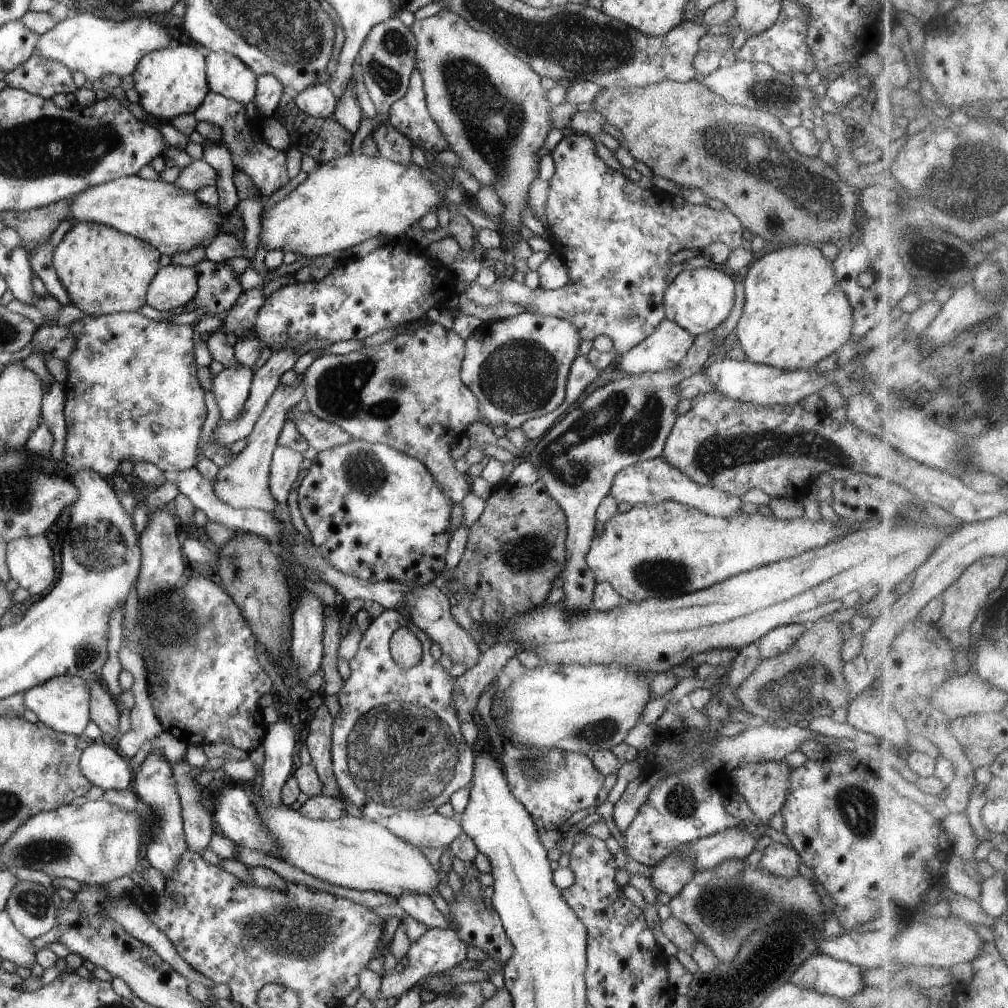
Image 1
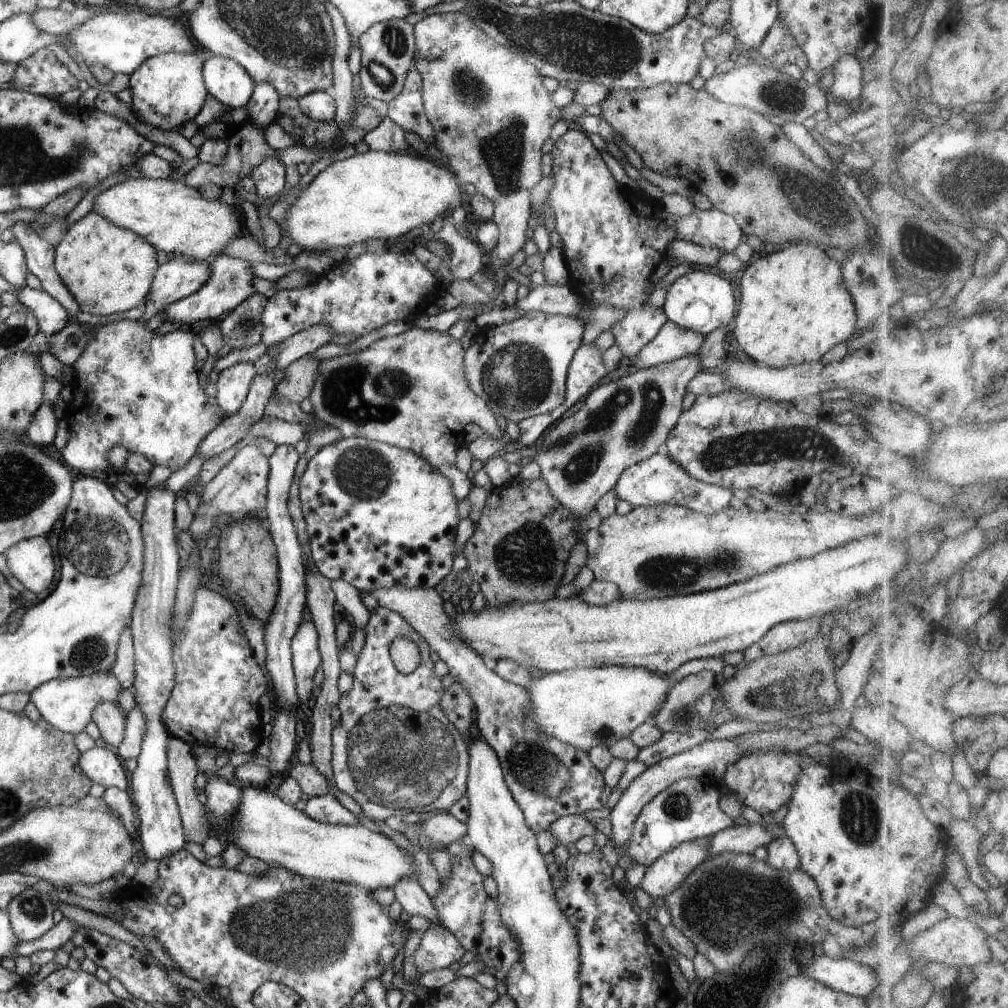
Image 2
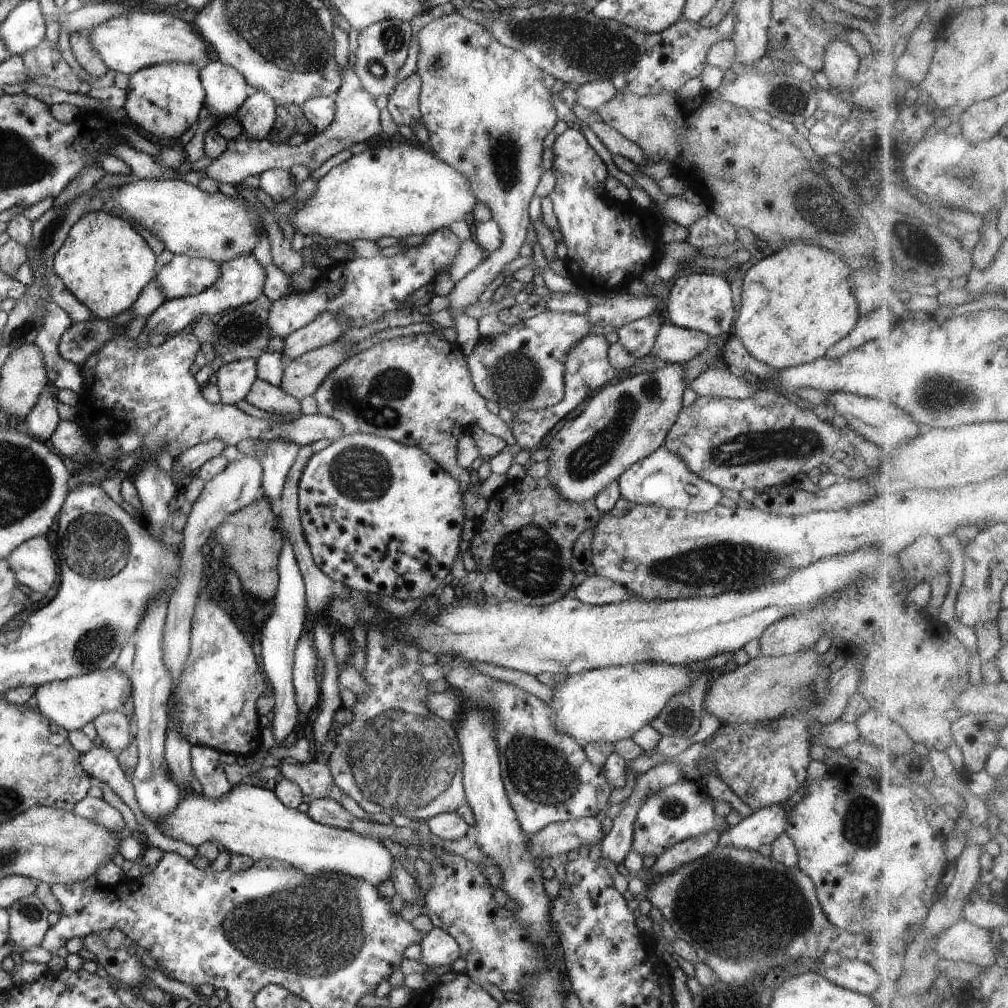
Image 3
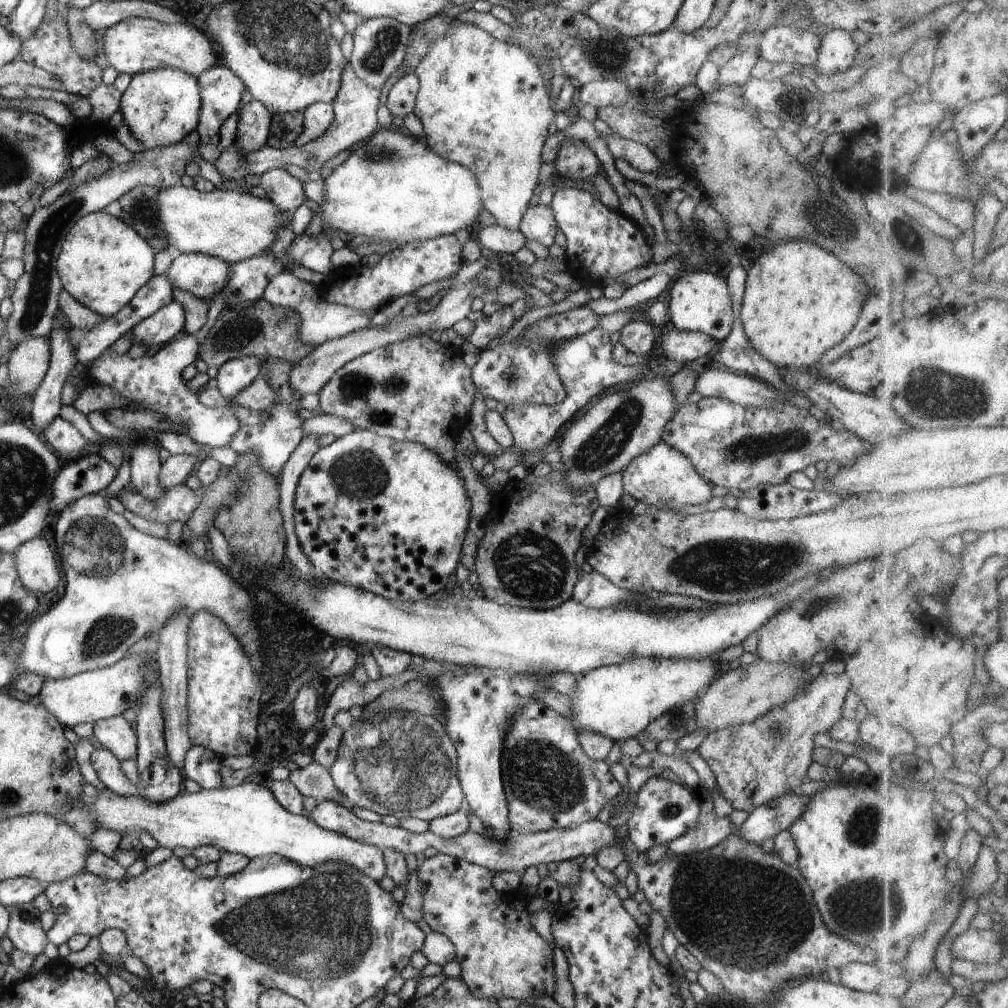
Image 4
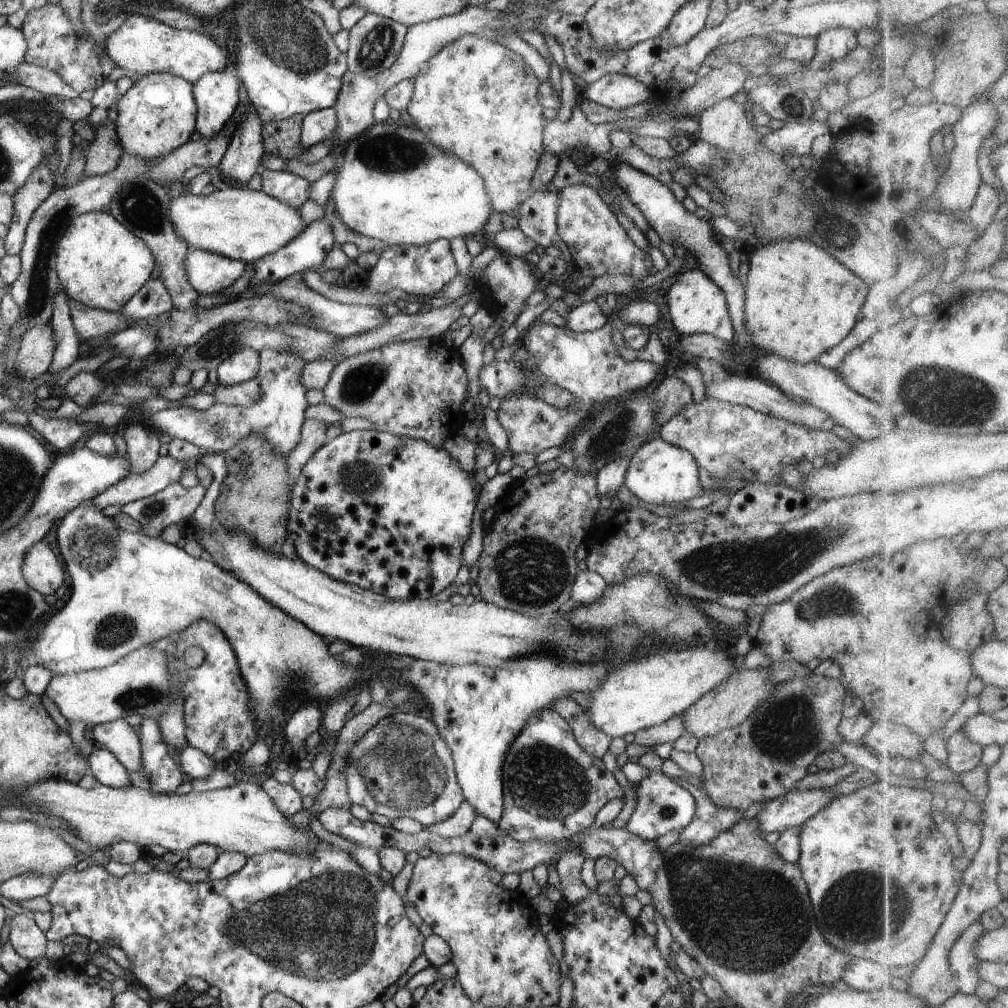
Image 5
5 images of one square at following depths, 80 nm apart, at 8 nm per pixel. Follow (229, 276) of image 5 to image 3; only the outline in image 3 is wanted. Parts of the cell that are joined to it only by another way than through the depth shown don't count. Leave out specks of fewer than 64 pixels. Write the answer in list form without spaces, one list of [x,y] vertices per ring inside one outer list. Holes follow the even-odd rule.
[[[175,255],[155,277],[166,300],[190,297],[214,286],[220,274],[220,263],[206,258]]]

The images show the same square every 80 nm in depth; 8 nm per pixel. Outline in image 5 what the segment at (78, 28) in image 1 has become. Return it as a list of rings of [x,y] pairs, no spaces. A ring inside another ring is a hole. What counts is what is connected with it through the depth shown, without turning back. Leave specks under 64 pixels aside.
[[[128,15],[123,24],[108,36],[105,53],[116,67],[124,69],[125,72],[138,75],[169,73],[182,76],[192,84],[206,72],[222,72],[229,69],[229,54],[209,36],[192,30],[174,29],[154,18],[140,15]]]

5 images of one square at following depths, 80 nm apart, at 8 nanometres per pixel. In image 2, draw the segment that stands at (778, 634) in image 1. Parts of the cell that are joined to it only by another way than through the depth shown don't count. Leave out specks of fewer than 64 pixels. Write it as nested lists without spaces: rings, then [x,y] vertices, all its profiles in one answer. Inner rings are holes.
[[[821,617],[777,624],[758,641],[764,655],[775,655],[812,640],[820,632]]]

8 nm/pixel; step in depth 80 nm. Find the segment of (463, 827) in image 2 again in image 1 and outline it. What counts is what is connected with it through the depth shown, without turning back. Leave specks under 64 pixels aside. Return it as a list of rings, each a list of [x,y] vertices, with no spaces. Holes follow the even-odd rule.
[[[400,811],[383,821],[384,826],[396,836],[415,847],[438,848],[449,844],[463,833],[460,820],[456,816],[445,817],[439,813],[416,816],[414,811]]]

